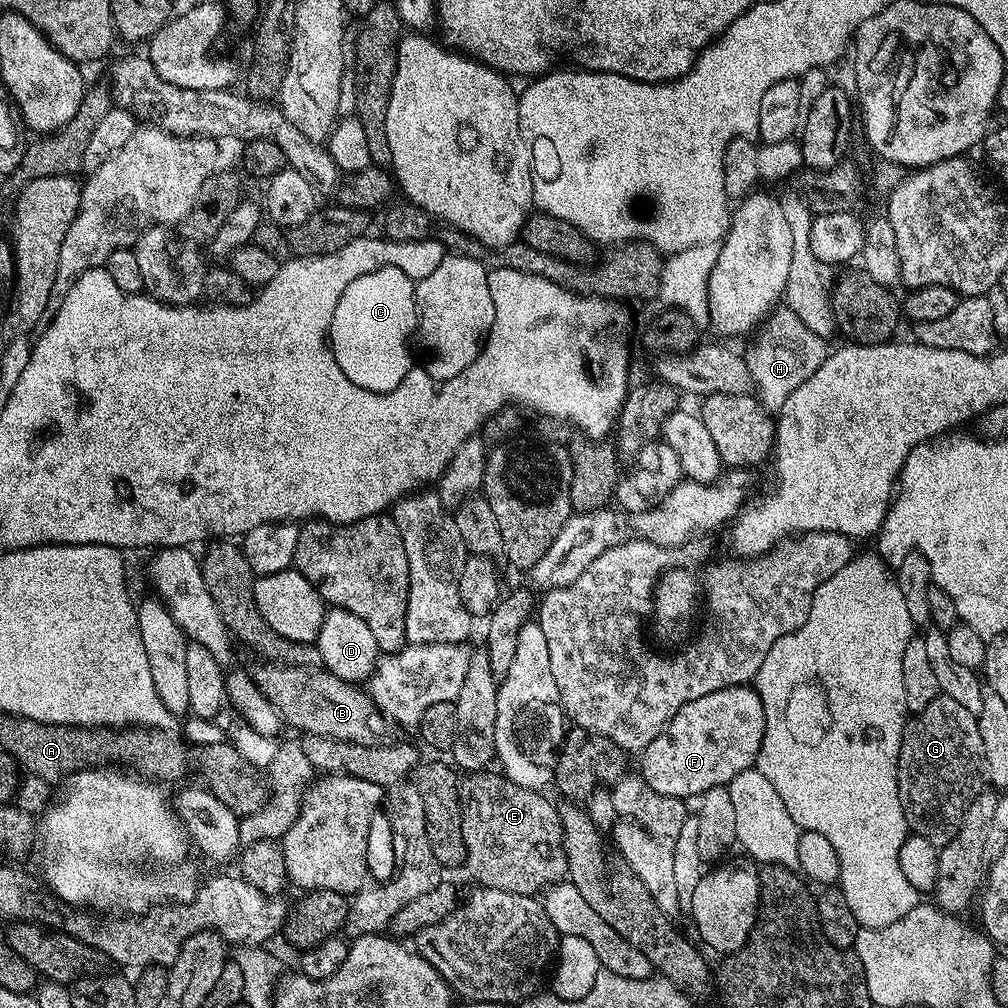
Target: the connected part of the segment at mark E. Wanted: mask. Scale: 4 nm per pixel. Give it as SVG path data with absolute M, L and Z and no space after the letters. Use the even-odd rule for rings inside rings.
M485 770L482 772L467 773L460 780L460 805L462 806L462 838L466 842L466 858L464 864L470 875L476 879L477 885L494 890L506 890L510 894L522 894L523 896L536 896L552 887L553 884L561 883L568 874L568 859L564 849L564 835L562 834L562 822L560 821L560 809L554 803L544 797L539 791L532 788L523 788L514 782L510 782L508 777L499 771Z

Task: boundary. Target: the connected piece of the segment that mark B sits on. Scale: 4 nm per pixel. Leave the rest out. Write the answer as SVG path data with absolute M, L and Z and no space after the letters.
M264 662L261 665L261 668L251 669L250 675L262 694L277 709L285 725L290 724L305 735L330 737L338 741L354 742L356 745L374 746L383 741L385 717L379 712L367 691L356 689L359 687L355 683L338 678L323 666L283 662Z

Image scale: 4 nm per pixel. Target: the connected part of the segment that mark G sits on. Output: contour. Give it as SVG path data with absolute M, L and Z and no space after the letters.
M939 694L921 712L905 723L896 763L896 785L909 833L926 838L926 842L943 846L951 842L960 829L960 819L970 802L980 795L986 784L984 747L978 730L977 713L966 710L954 698Z

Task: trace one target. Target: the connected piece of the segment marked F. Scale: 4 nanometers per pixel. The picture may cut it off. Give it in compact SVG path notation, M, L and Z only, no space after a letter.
M748 684L730 686L722 690L714 690L714 694L702 694L702 698L694 698L686 702L670 718L670 722L639 753L640 768L638 775L654 790L663 796L673 796L685 802L700 797L706 790L714 790L727 786L740 772L751 769L757 763L756 755L761 755L766 744L768 718L766 706L760 700L755 687Z

